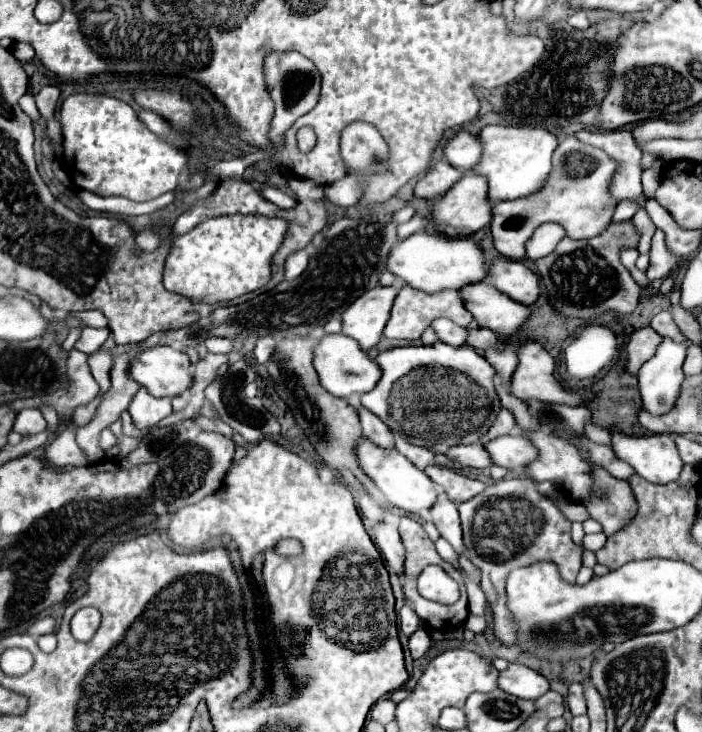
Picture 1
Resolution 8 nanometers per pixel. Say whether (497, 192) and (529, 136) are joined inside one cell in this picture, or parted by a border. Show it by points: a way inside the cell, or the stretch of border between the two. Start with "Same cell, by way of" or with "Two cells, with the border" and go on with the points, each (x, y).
Same cell, by way of (513, 163)

